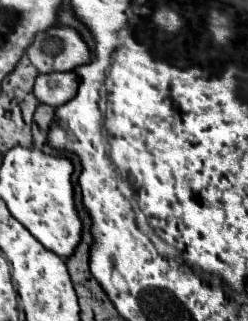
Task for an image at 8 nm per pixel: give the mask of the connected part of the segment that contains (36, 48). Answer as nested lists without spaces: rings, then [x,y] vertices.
[[[50,27],[50,29],[38,33],[34,37],[32,45],[26,49],[26,55],[30,59],[30,65],[34,65],[40,75],[54,73],[54,71],[74,71],[76,67],[80,67],[80,65],[90,61],[88,45],[70,27]]]

